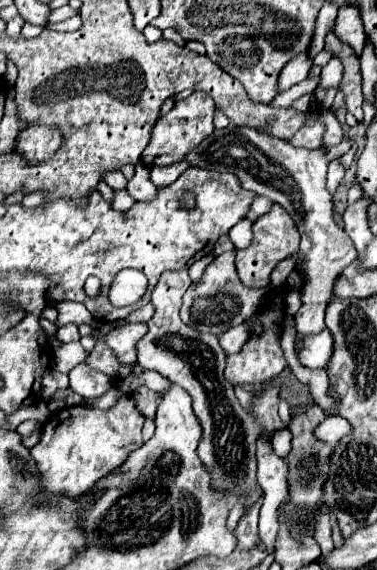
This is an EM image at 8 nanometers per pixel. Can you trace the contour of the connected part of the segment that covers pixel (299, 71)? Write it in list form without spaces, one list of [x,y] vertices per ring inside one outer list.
[[[300,54],[298,58],[292,58],[290,64],[284,66],[284,70],[280,72],[280,78],[278,78],[278,90],[284,92],[288,90],[290,86],[302,82],[306,76],[308,76],[308,70],[312,68],[312,58],[308,58],[308,54]]]

